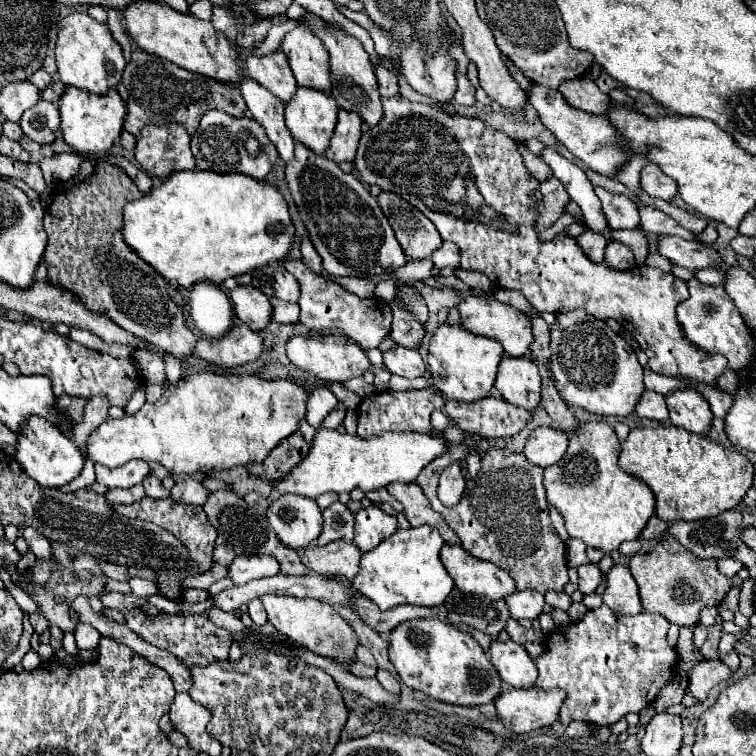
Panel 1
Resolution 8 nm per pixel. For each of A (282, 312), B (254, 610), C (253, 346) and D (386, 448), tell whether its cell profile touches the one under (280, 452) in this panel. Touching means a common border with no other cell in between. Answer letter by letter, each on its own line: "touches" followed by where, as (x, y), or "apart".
A: apart
B: apart
C: apart
D: touches (294, 467)

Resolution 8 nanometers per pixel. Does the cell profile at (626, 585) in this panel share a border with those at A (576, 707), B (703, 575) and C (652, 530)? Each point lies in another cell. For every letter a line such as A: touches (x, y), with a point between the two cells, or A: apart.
A: touches (620, 614)
B: touches (637, 586)
C: apart

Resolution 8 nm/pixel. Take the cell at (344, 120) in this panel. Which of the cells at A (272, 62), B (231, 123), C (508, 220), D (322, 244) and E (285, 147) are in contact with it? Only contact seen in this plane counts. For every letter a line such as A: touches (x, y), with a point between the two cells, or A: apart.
A: apart
B: apart
C: touches (357, 148)
D: touches (330, 159)
E: apart

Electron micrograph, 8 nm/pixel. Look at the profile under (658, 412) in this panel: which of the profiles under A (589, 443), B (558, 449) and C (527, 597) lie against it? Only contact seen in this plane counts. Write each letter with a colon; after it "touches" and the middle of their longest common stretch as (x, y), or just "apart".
A: apart
B: apart
C: apart

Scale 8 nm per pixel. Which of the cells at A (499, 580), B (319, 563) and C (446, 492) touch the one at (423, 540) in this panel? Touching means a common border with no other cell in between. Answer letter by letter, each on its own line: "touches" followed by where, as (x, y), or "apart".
A: touches (445, 567)
B: touches (359, 566)
C: apart

